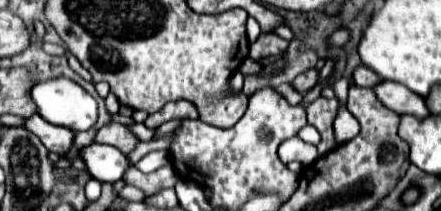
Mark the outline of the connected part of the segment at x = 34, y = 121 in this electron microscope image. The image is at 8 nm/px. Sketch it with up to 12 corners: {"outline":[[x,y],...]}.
{"outline":[[40,115],[24,121],[24,129],[40,137],[54,153],[72,147],[74,133],[52,125]]}

